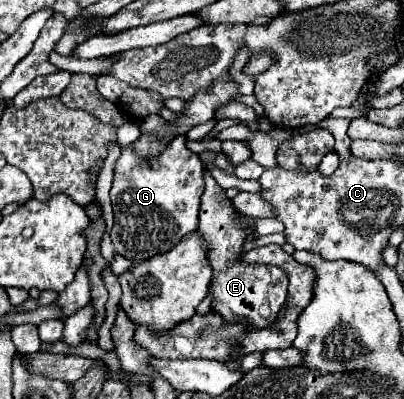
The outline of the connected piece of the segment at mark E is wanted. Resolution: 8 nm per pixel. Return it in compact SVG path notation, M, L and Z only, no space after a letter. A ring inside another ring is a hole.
M205 171L205 193L201 197L201 213L199 213L199 233L205 237L211 247L209 265L213 269L211 281L211 309L219 313L227 323L241 321L255 329L265 329L273 325L279 315L279 309L287 297L289 277L281 267L275 265L257 265L243 263L243 245L247 239L255 239L255 231L249 225L239 221L239 213L233 207L231 199L217 185L217 181Z

